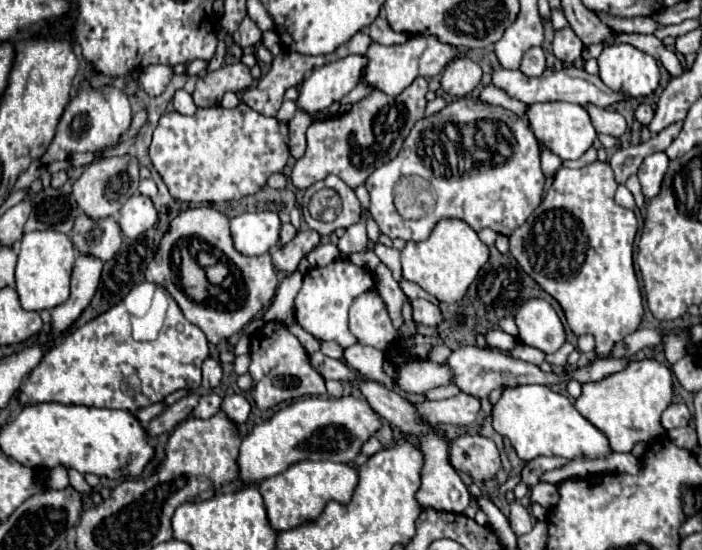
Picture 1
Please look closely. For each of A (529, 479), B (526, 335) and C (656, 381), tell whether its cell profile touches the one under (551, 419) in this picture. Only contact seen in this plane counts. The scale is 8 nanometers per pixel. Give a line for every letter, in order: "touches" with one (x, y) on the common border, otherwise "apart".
A: touches (547, 456)
B: apart
C: touches (593, 425)

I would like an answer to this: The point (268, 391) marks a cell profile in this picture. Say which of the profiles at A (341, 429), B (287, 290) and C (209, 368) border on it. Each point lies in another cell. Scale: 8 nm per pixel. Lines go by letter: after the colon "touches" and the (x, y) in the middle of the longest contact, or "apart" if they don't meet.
A: touches (309, 396)
B: touches (277, 320)
C: apart

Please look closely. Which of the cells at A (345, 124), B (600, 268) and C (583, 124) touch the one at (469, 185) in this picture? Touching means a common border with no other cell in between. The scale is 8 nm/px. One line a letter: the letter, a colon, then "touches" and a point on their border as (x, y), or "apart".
A: touches (397, 154)
B: touches (529, 214)
C: touches (532, 132)

